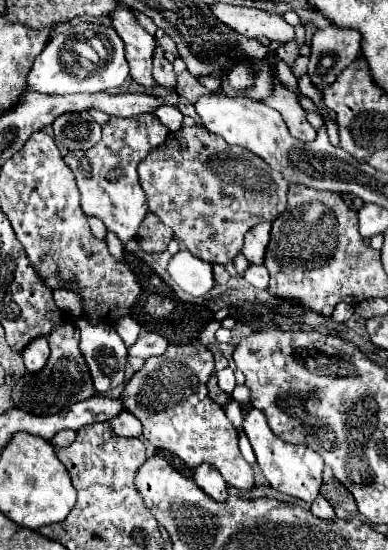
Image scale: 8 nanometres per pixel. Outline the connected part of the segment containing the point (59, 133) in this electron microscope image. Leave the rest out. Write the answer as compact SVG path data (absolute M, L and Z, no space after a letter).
M88 111L64 113L52 123L52 127L54 127L54 139L60 141L70 151L90 149L102 137L100 125L88 115Z

